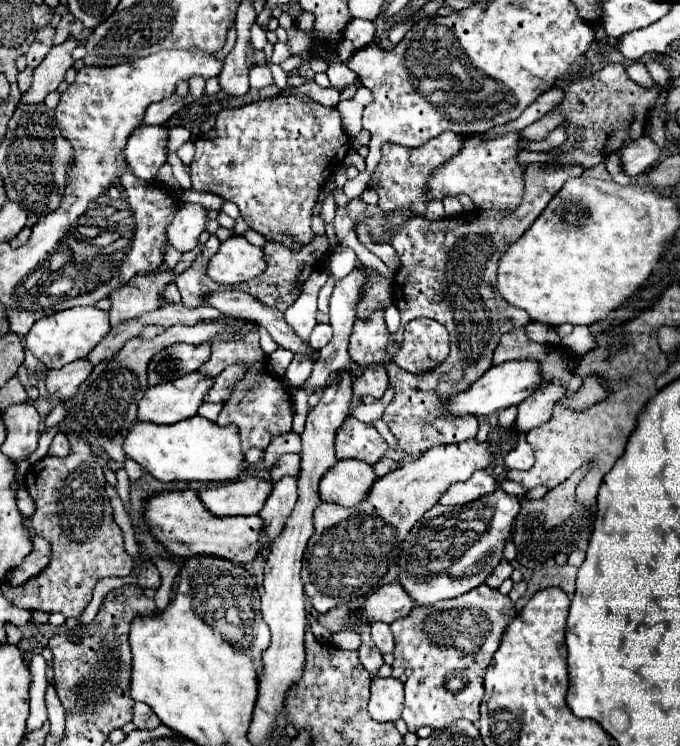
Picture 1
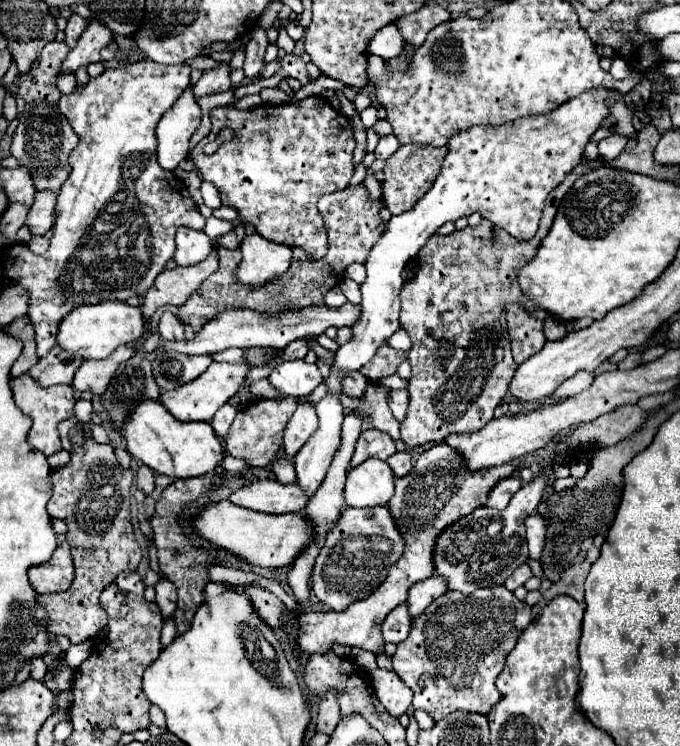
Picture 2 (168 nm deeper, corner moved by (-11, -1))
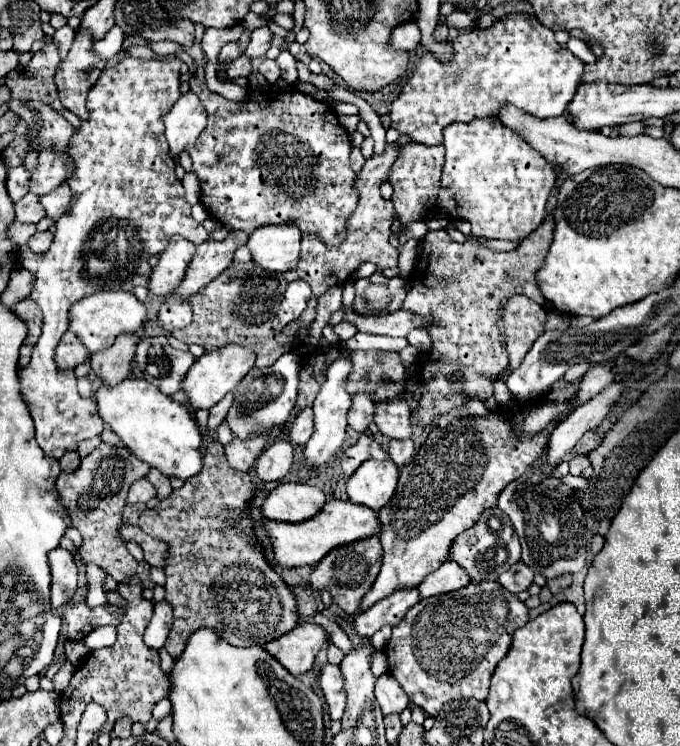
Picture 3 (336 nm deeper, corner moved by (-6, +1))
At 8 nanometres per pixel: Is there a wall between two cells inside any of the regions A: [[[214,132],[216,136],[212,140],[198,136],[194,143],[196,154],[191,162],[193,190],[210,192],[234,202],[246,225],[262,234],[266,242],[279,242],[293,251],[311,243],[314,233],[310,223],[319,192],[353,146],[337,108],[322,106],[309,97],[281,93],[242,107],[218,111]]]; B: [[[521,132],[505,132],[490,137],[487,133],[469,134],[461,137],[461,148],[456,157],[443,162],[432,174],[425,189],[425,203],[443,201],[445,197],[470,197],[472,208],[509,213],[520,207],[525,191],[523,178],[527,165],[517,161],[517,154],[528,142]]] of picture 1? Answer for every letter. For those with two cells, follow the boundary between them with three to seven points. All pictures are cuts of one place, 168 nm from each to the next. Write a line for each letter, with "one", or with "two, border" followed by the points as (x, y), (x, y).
A: one
B: one

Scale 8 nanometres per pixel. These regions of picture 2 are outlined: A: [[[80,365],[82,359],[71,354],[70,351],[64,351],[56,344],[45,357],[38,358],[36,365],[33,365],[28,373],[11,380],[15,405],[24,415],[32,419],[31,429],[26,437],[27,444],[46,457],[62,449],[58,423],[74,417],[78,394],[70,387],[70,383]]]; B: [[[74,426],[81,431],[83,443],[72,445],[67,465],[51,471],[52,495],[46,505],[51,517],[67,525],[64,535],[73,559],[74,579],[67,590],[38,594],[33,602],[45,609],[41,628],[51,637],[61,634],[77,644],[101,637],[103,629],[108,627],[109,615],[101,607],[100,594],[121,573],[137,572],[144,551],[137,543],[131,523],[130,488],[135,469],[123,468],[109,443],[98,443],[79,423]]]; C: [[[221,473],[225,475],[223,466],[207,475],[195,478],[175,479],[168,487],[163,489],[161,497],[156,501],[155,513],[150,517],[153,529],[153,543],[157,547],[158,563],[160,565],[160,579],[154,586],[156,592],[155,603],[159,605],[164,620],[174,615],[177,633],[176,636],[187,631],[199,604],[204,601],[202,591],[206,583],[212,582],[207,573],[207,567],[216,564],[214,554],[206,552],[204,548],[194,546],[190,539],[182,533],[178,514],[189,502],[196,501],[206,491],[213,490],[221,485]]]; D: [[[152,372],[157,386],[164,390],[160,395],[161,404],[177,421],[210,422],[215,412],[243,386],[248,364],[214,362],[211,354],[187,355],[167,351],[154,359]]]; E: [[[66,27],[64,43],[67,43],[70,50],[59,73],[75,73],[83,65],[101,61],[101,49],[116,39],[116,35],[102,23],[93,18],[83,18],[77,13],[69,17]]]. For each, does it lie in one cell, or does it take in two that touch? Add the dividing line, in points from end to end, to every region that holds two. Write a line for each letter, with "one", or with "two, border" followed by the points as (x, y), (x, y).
A: two, border (25, 374), (44, 387), (58, 383), (69, 384)
B: one
C: two, border (161, 577), (164, 576), (176, 590), (177, 597), (173, 611), (174, 614)
D: two, border (214, 362), (196, 378), (164, 391)
E: two, border (89, 19), (80, 34), (72, 48)

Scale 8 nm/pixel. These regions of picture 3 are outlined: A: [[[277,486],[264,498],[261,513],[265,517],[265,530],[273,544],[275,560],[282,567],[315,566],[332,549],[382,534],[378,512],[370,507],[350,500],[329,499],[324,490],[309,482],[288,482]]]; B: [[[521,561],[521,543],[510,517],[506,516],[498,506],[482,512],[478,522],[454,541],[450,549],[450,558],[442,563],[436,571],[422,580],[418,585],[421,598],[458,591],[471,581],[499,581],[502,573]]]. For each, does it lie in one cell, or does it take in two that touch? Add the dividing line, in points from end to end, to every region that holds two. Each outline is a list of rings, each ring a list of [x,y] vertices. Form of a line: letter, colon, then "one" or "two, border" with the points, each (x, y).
A: two, border (329, 499), (315, 515), (301, 523), (287, 523), (265, 519)
B: two, border (449, 560), (454, 560), (459, 564), (472, 580)

